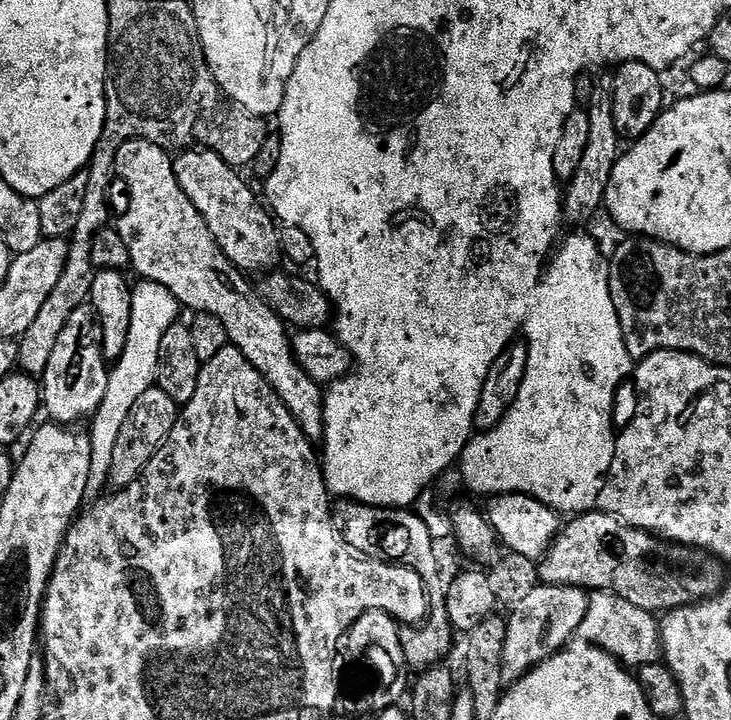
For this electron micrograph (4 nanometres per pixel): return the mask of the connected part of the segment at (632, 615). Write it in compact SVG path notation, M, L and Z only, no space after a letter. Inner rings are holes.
M593 591L589 595L586 618L582 626L578 626L575 639L581 645L606 650L621 664L632 670L639 670L643 664L655 664L662 656L657 617L634 606L634 602L626 602L626 598L606 592Z

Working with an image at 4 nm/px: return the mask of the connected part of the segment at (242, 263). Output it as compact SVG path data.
M184 150L172 161L172 169L190 202L202 214L218 246L241 272L267 274L282 260L278 224L263 203L256 201L252 188L237 169L231 168L217 152Z

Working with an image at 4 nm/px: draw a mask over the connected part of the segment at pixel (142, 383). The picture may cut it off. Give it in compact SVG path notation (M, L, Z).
M140 280L132 290L132 313L130 314L130 334L126 338L126 350L111 365L106 386L106 398L102 398L102 406L91 417L90 435L92 438L92 457L90 458L90 478L86 482L86 497L95 502L105 495L110 481L110 462L114 458L114 442L118 442L118 434L122 434L122 426L126 418L130 418L130 410L134 410L134 402L146 394L156 384L156 373L160 370L160 347L162 334L177 323L176 316L182 312L182 305L166 290L166 286L158 286L158 282Z

